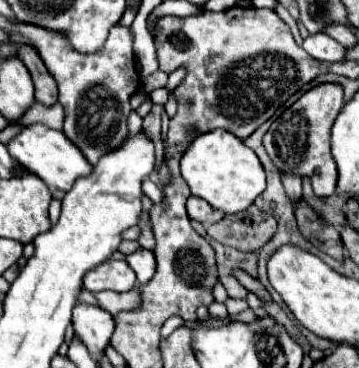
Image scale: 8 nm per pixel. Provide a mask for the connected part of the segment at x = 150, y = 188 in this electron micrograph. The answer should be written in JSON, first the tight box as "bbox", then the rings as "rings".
{"bbox":[142,178,164,204],"rings":[[[146,178],[146,180],[144,180],[142,188],[144,188],[144,194],[146,194],[146,196],[148,196],[154,204],[164,202],[164,192],[162,192],[162,186],[158,186],[158,184],[156,184],[156,182],[152,182],[150,178]]]}

